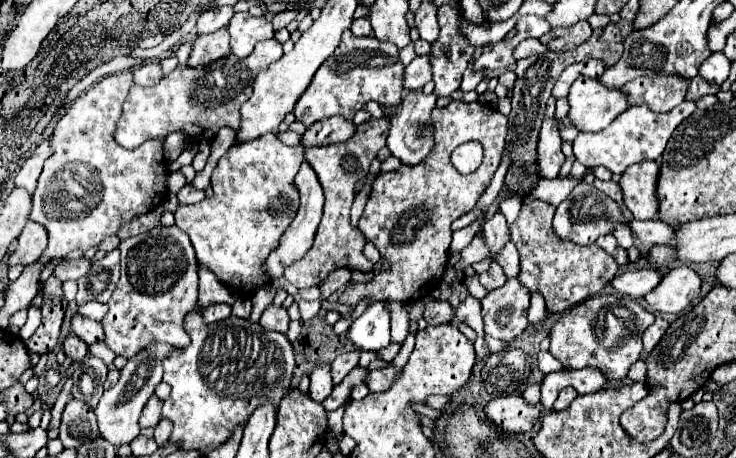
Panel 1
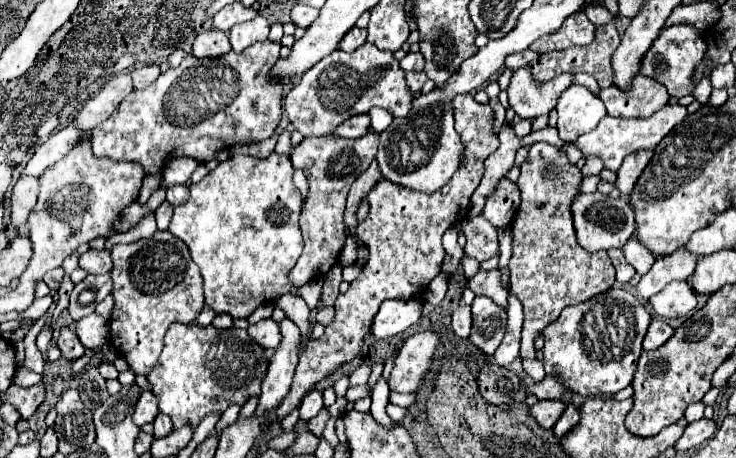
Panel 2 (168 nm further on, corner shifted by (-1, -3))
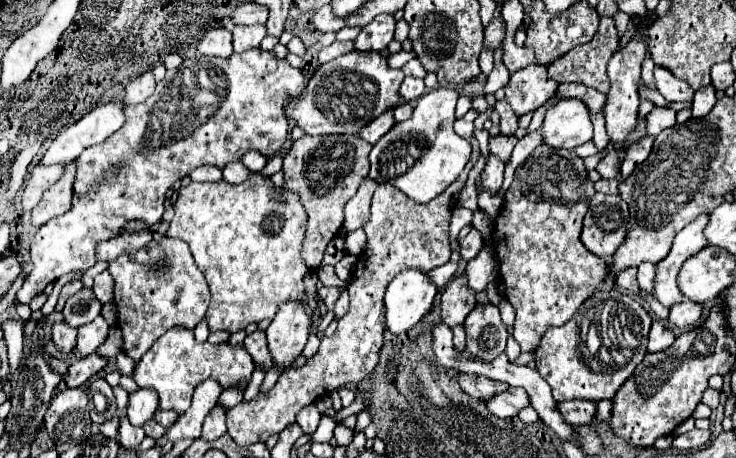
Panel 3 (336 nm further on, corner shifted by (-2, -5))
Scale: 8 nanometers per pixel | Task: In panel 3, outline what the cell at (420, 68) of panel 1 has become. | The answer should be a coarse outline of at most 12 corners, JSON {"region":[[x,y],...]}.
{"region":[[404,78],[398,94],[404,102],[420,98],[426,92],[418,78]]}

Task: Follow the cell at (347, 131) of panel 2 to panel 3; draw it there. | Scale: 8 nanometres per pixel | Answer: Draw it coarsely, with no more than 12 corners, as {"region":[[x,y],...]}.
{"region":[[392,110],[380,114],[358,132],[376,144],[394,124]]}

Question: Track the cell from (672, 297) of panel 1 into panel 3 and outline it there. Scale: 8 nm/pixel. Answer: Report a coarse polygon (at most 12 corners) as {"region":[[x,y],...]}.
{"region":[[690,300],[670,308],[670,322],[678,328],[696,324],[702,304]]}

